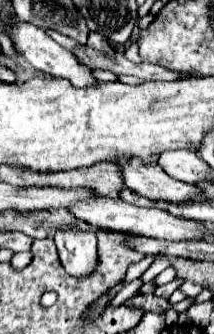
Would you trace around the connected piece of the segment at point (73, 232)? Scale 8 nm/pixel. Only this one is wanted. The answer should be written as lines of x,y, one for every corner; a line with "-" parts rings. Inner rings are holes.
56,229
56,247
60,251
60,261
70,275
88,275
98,263
96,235
80,229

